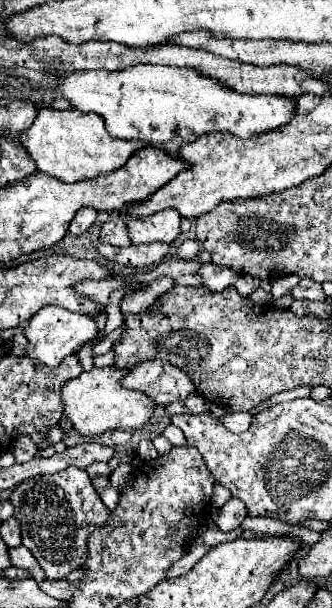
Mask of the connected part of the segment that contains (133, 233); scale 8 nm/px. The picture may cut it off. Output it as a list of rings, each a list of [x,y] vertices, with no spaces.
[[[127,207],[119,211],[127,225],[127,233],[131,243],[153,243],[153,241],[163,241],[163,243],[173,243],[179,237],[179,221],[181,215],[175,209],[163,209],[159,213],[153,213],[153,217],[137,219],[127,215]]]

